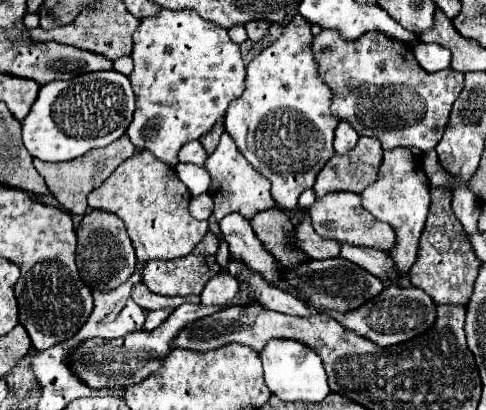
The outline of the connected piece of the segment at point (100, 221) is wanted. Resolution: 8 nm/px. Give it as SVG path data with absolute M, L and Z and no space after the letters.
M88 211L82 217L80 227L76 229L78 235L78 251L76 251L76 263L80 269L80 275L84 277L84 283L90 289L114 289L122 281L130 277L136 269L136 255L132 241L124 229L124 223L110 211Z

